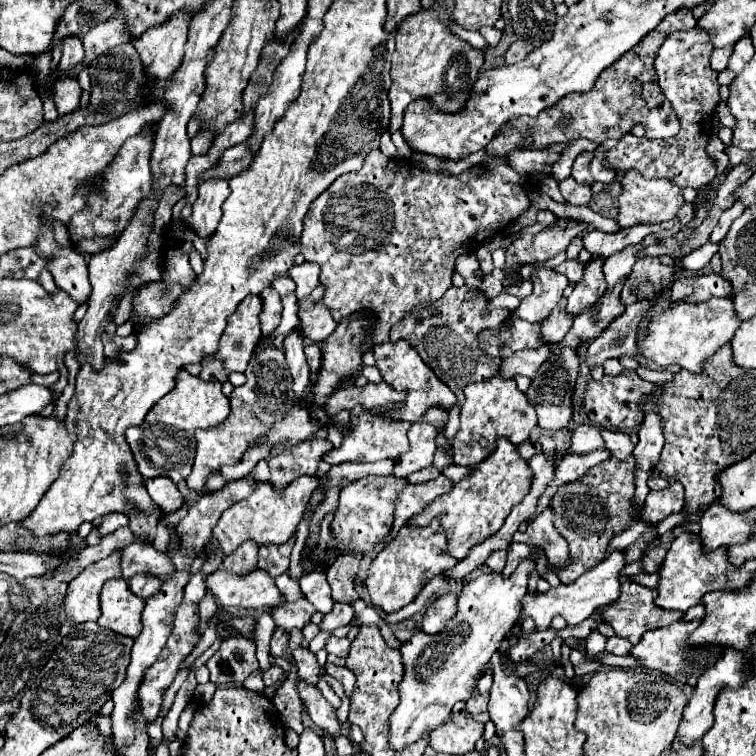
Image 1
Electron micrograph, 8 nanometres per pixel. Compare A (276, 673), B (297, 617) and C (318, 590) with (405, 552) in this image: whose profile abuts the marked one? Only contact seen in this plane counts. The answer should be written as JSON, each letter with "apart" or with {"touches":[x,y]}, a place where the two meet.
{"A":"apart","B":"apart","C":"apart"}

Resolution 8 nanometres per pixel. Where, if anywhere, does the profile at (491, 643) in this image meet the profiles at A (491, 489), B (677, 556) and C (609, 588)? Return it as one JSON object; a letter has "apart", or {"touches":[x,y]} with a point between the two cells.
{"A":"apart","B":"apart","C":{"touches":[522,607]}}

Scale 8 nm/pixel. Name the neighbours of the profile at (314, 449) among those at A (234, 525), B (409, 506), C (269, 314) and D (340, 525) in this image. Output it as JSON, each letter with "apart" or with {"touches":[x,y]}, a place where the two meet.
{"A":{"touches":[289,483]},"B":"apart","C":"apart","D":"apart"}

